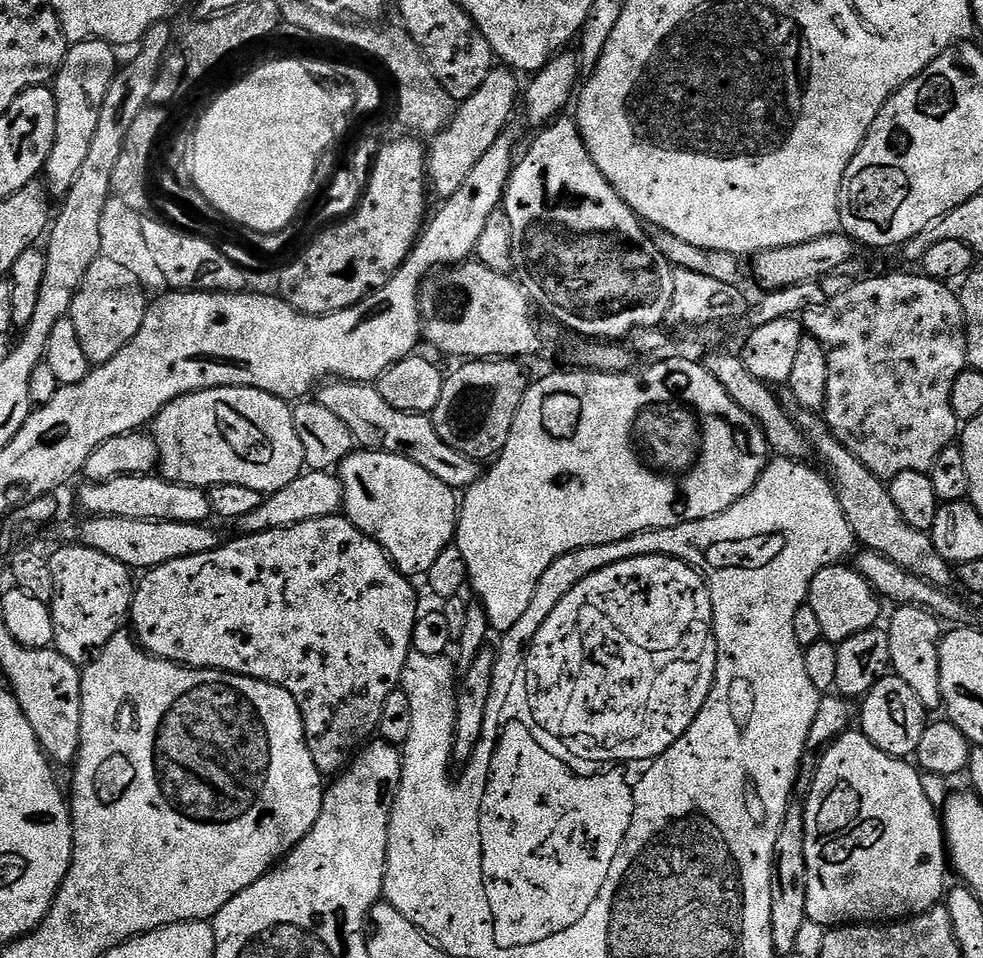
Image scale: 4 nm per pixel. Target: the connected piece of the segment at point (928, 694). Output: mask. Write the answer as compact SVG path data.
M901 604L895 609L892 621L886 624L886 631L890 638L890 662L894 674L918 694L925 709L941 703L940 699L940 637L942 635L942 621L933 612L919 608L913 604Z

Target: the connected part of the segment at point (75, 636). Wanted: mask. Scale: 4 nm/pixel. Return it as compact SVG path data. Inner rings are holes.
M73 542L69 548L60 548L56 553L51 553L48 565L50 574L54 574L54 598L50 605L52 644L56 651L61 652L72 664L87 666L99 656L106 642L110 642L110 638L114 638L114 634L121 631L123 624L120 623L129 619L134 591L133 573L122 562L93 548L85 548L79 542Z

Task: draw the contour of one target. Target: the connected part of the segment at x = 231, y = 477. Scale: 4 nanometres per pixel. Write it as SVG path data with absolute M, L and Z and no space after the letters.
M207 388L201 392L191 392L185 396L174 398L163 408L150 425L150 435L156 444L158 459L158 472L165 480L172 480L176 484L189 484L195 488L205 490L215 488L218 484L233 484L234 486L250 486L250 490L258 490L265 494L271 494L282 490L282 486L290 486L294 478L305 471L304 451L302 450L302 438L298 438L298 430L294 430L294 418L289 401L280 400L274 394L266 394L257 388Z

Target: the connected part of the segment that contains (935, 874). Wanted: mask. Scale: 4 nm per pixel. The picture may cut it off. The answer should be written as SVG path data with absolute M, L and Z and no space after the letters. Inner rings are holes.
M849 730L842 733L837 739L832 741L827 748L823 749L822 755L819 757L820 765L816 768L816 777L812 780L812 789L808 792L808 800L803 801L804 805L804 821L806 822L806 870L808 871L808 893L806 894L806 910L808 911L808 919L814 923L824 926L825 929L831 930L837 926L851 926L853 924L867 924L869 922L895 922L905 919L909 916L921 916L926 910L937 907L945 899L946 887L944 888L944 868L946 872L946 845L944 843L944 829L942 827L941 817L938 815L938 808L932 805L932 800L928 797L928 792L924 789L924 784L920 781L921 773L917 771L911 764L908 765L907 759L899 756L891 756L882 750L878 750L878 746L874 746L874 742L870 742L870 738L866 738L863 732L859 730Z

